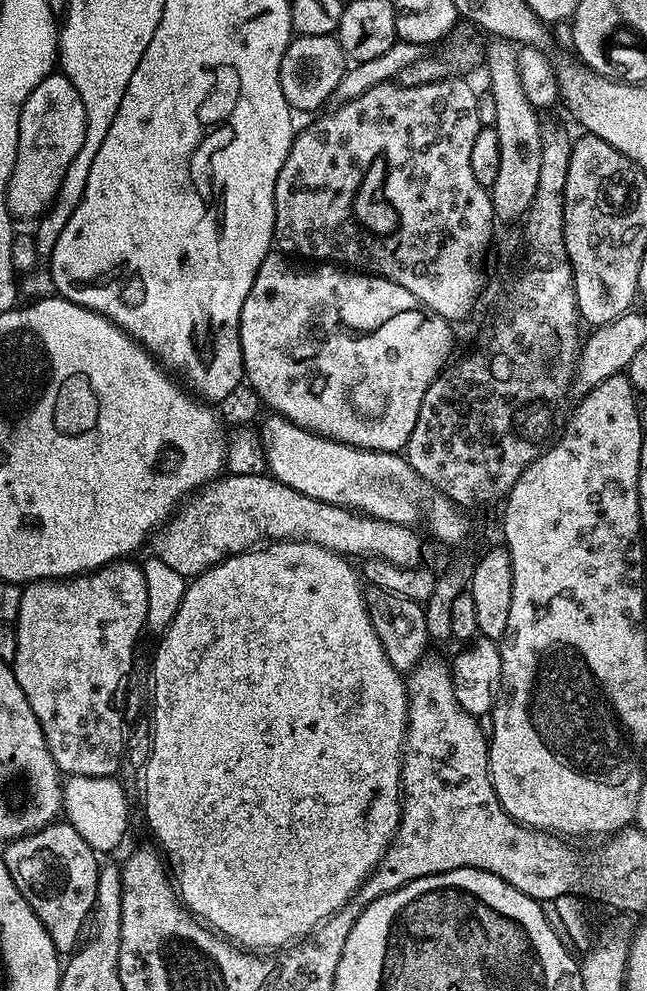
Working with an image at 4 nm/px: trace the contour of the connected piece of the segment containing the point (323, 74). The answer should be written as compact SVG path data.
M297 35L288 43L286 54L282 54L280 81L282 94L286 94L289 108L300 112L312 112L329 103L335 87L342 82L346 71L346 57L339 39L330 36Z

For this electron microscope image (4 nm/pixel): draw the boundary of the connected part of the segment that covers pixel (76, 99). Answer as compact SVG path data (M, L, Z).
M53 74L38 82L30 98L26 98L18 122L18 154L8 183L8 210L13 217L45 215L85 138L86 110L78 90L74 90L74 82L63 74Z

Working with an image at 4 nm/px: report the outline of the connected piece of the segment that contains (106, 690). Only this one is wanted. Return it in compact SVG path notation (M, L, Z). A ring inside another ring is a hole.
M125 558L107 564L79 582L33 582L22 591L14 625L17 654L10 667L65 777L115 777L124 756L124 692L120 683L132 668L132 647L146 628L146 578L143 567L132 562Z

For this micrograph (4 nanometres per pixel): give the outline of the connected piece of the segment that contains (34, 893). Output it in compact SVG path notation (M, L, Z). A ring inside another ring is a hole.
M53 822L29 836L13 840L2 852L6 870L14 878L14 886L30 902L34 914L46 926L50 942L54 942L56 951L71 954L81 943L80 931L85 931L92 915L94 898L98 894L98 874L101 861L98 853L92 849L67 822Z

